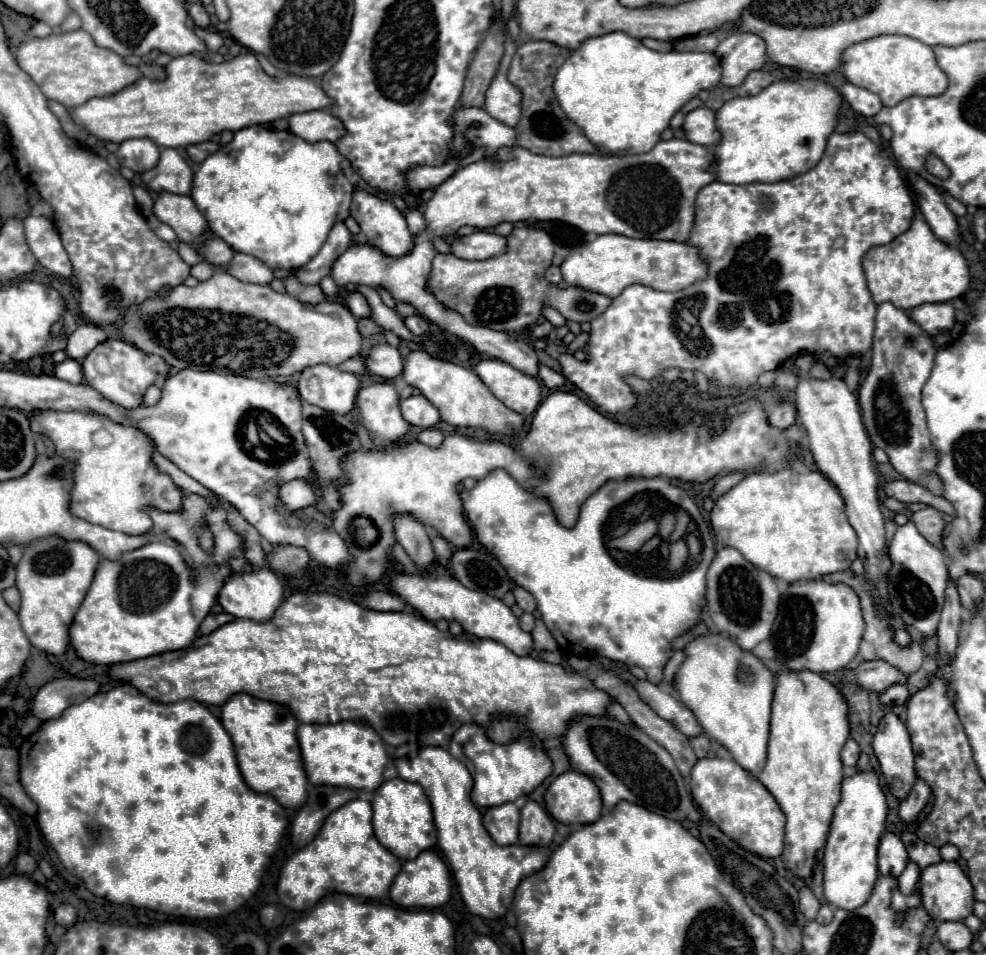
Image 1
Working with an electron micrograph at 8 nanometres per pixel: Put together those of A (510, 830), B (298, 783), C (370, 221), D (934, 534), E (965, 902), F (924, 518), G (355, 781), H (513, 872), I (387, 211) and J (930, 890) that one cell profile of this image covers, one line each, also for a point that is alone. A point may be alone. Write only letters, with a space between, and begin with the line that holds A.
A
B
C I
D F
E J
G
H

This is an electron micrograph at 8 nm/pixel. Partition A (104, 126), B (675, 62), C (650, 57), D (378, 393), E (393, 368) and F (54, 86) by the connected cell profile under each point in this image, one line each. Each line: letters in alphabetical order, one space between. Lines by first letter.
A
B C
D
E
F

